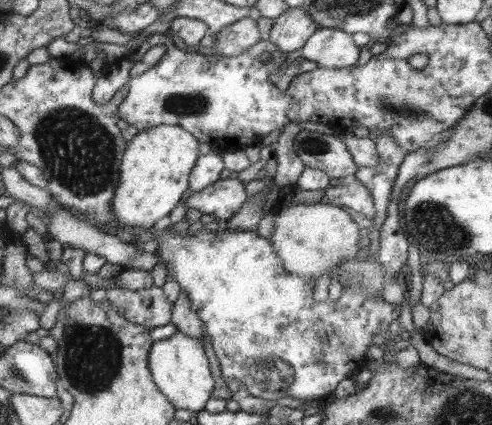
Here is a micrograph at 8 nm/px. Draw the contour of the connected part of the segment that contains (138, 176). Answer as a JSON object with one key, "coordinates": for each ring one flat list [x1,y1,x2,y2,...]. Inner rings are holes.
{"coordinates":[[162,125,139,131,124,150,119,166,119,186,112,199,112,213,118,226,150,228,158,219,166,217,188,189,188,175,200,157,199,139,177,125]]}

